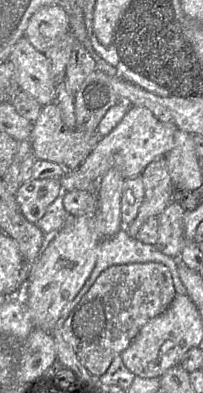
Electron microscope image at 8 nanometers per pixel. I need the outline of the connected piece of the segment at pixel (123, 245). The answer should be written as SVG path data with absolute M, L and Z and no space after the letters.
M122 227L119 232L109 238L103 238L97 247L97 260L93 271L75 298L62 310L56 328L61 329L69 314L78 305L81 298L89 291L98 276L114 265L156 262L165 265L171 272L176 294L187 295L187 290L178 274L179 260L164 255L155 245L144 244L128 235Z

